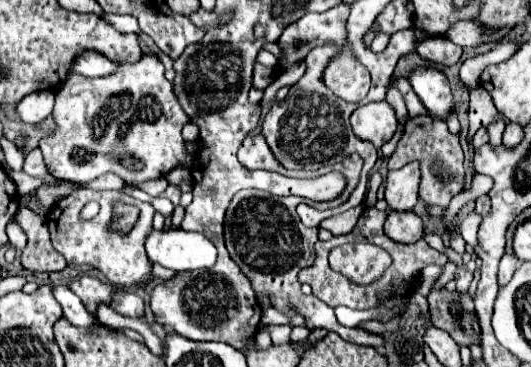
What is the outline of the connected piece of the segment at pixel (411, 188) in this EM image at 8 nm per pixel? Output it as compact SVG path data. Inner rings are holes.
M411 162L401 170L391 170L385 180L385 200L389 210L407 212L417 204L419 188L419 162Z

